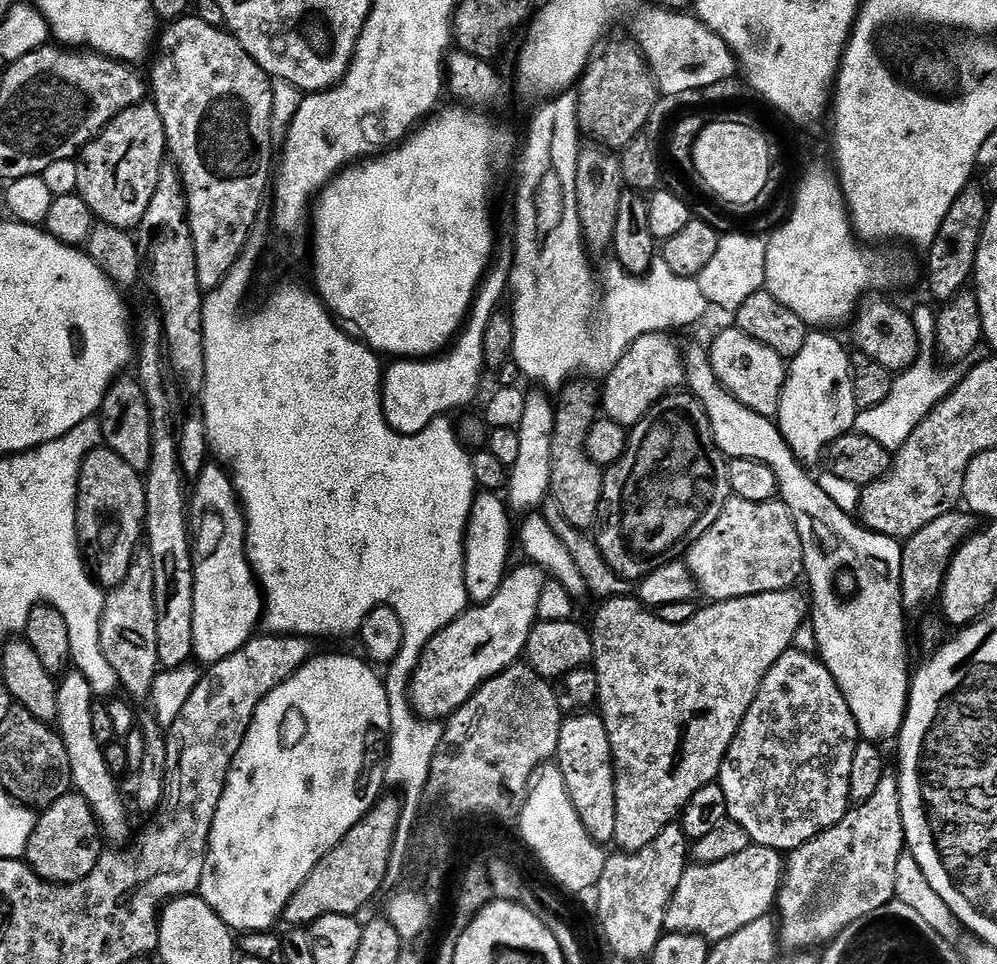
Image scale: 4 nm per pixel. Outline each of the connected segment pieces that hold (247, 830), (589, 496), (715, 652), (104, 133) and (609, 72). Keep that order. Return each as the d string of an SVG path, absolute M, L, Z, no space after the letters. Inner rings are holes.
M313 655L312 659L302 665L290 678L286 678L286 682L282 682L277 688L270 690L270 694L266 694L266 698L262 698L258 710L246 730L246 738L242 742L238 754L232 759L232 768L228 771L224 793L218 802L218 810L214 814L214 826L210 830L208 839L208 857L206 866L202 870L202 882L198 895L214 909L218 918L222 918L222 922L226 922L226 926L232 929L233 933L264 932L267 928L274 927L276 920L278 924L284 915L286 902L290 900L294 890L298 890L298 886L302 886L302 882L306 882L310 870L314 870L314 866L318 866L318 862L331 848L342 842L344 835L372 809L372 805L381 795L380 783L383 785L386 780L384 763L392 730L388 688L376 677L377 669L371 663L361 659L359 655L357 656Z
M569 382L564 385L556 400L555 420L553 422L552 461L550 462L550 496L558 502L559 510L566 518L566 522L574 528L588 530L592 523L597 523L600 512L600 499L604 496L604 476L601 465L588 457L584 449L584 442L593 422L598 418L598 388L592 382Z
M796 591L767 592L737 600L712 602L707 605L709 608L701 607L689 620L681 624L662 622L656 616L655 611L649 610L636 598L605 599L599 605L601 608L597 610L592 624L590 623L590 631L594 667L598 678L598 714L606 726L606 734L612 751L612 766L616 771L614 798L618 814L614 825L614 844L615 847L620 847L617 849L621 853L637 852L650 846L650 842L654 842L654 838L658 838L658 834L662 834L662 830L666 830L666 826L673 823L684 811L686 802L690 802L690 798L694 798L694 794L698 790L702 790L702 786L713 783L719 777L724 755L728 753L730 742L734 742L734 734L738 730L746 710L758 694L762 678L766 678L770 666L774 666L774 662L778 662L778 658L782 658L782 654L795 645L798 626L805 623L806 617L809 615L809 597L803 591L801 591L802 593Z
M155 103L135 104L117 114L115 118L101 130L90 143L78 154L78 186L76 192L90 206L93 217L97 221L113 224L115 228L132 230L139 225L142 214L146 214L146 206L150 206L150 198L154 198L154 186L158 186L158 174L166 162L168 139L162 122L162 114L158 114Z
M628 38L611 40L589 59L588 67L578 80L576 113L581 133L592 139L589 141L608 150L623 150L653 119L658 89L648 61L635 43Z

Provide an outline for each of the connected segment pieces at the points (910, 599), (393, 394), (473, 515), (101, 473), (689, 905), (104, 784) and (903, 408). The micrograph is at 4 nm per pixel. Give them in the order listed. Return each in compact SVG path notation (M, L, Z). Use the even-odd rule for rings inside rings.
M957 510L939 515L938 518L918 530L906 540L902 552L902 596L905 611L920 609L924 604L939 597L945 574L948 573L949 562L957 549L973 535L978 528L977 517L966 510Z
M507 267L496 268L485 275L479 282L466 323L462 331L451 341L450 347L431 358L400 358L383 369L382 399L384 402L384 418L388 427L401 436L413 436L430 422L447 417L448 412L456 412L459 408L468 408L476 400L476 391L480 388L480 372L484 366L484 335L486 322L498 311L500 299L505 299L506 289L510 284L510 272Z
M481 491L472 502L468 526L464 529L464 581L473 605L485 604L498 591L506 575L508 546L514 542L514 524L512 528L508 516L509 505L499 495Z
M101 446L94 449L90 454L84 456L84 461L80 466L80 477L76 487L76 541L80 544L80 555L84 558L84 566L88 569L89 576L100 585L101 589L111 590L123 582L127 571L131 566L133 557L141 547L144 535L144 519L146 518L146 490L144 489L144 476L134 470L127 462L122 462L122 458L113 448Z
M752 844L734 858L713 864L693 863L682 874L678 890L666 910L665 932L693 932L709 942L730 938L742 926L773 911L780 885L784 882L786 860L775 848Z
M68 670L59 677L56 685L58 694L58 714L54 724L70 758L71 787L92 807L94 818L100 827L100 835L109 845L124 846L133 839L134 827L128 817L128 808L124 805L124 796L116 785L116 776L100 749L100 740L96 737L96 716L92 713L92 687L81 672Z
M921 335L918 358L905 372L899 373L893 379L890 394L886 394L886 402L857 411L855 431L862 433L866 438L874 438L878 446L889 450L900 449L906 438L910 438L910 434L918 430L920 423L952 393L954 380L944 376L936 364L938 365L933 337Z

